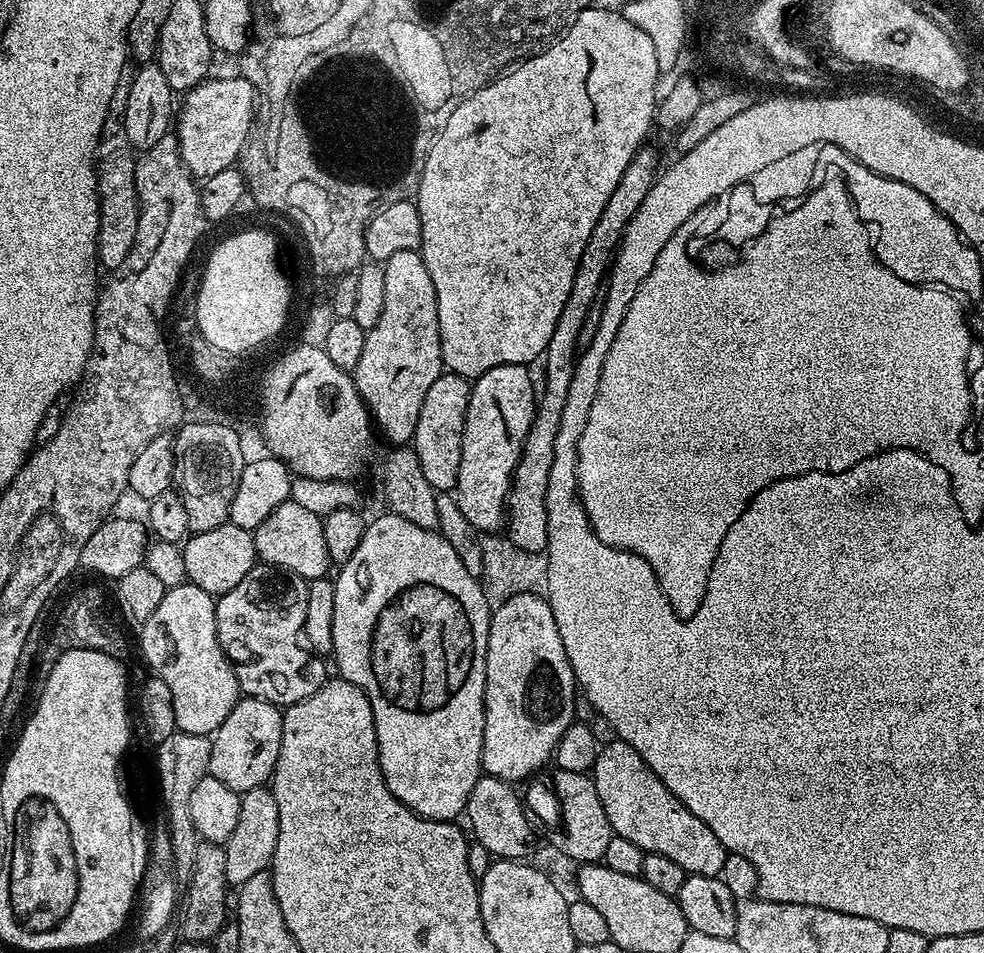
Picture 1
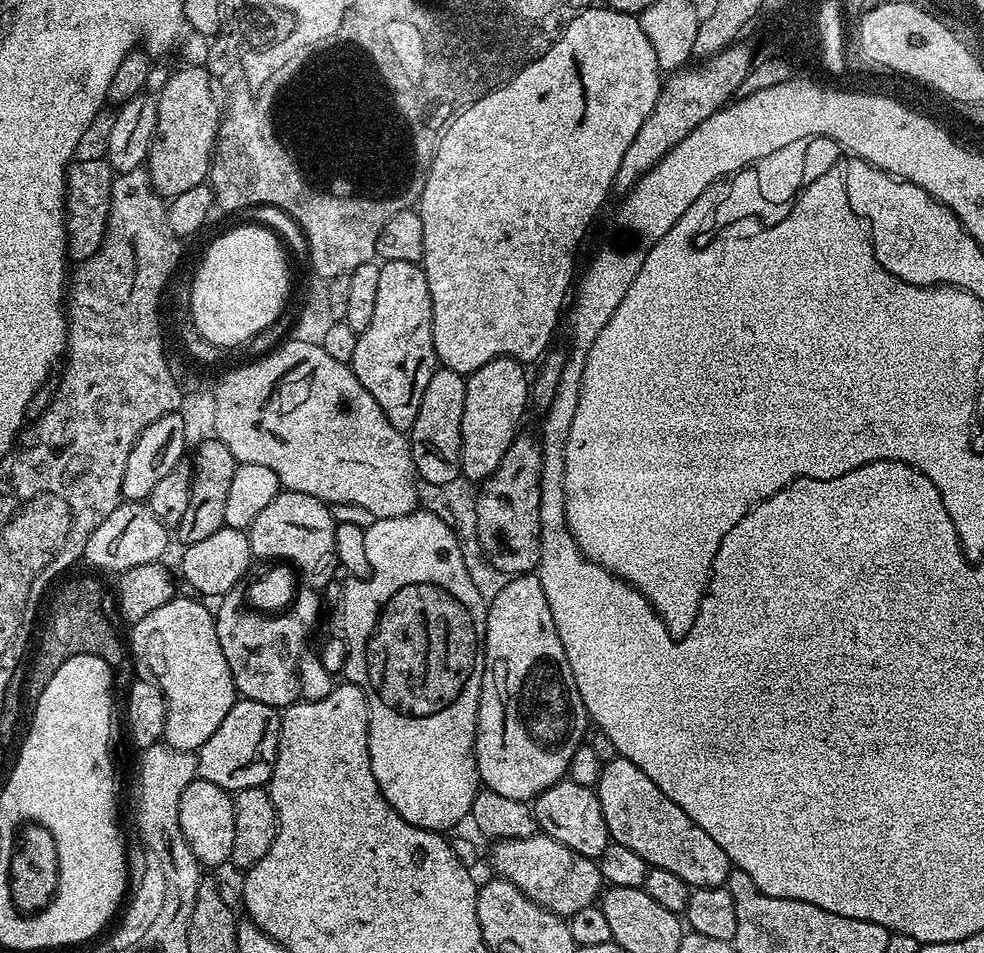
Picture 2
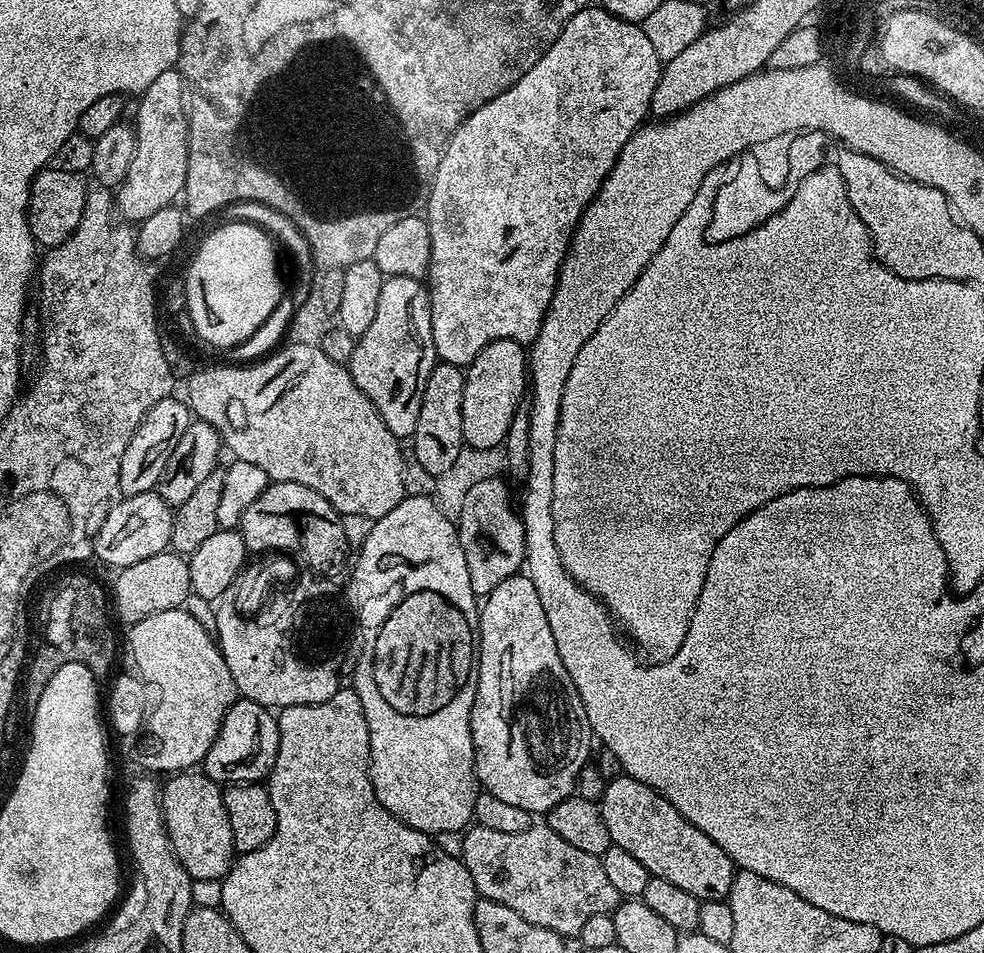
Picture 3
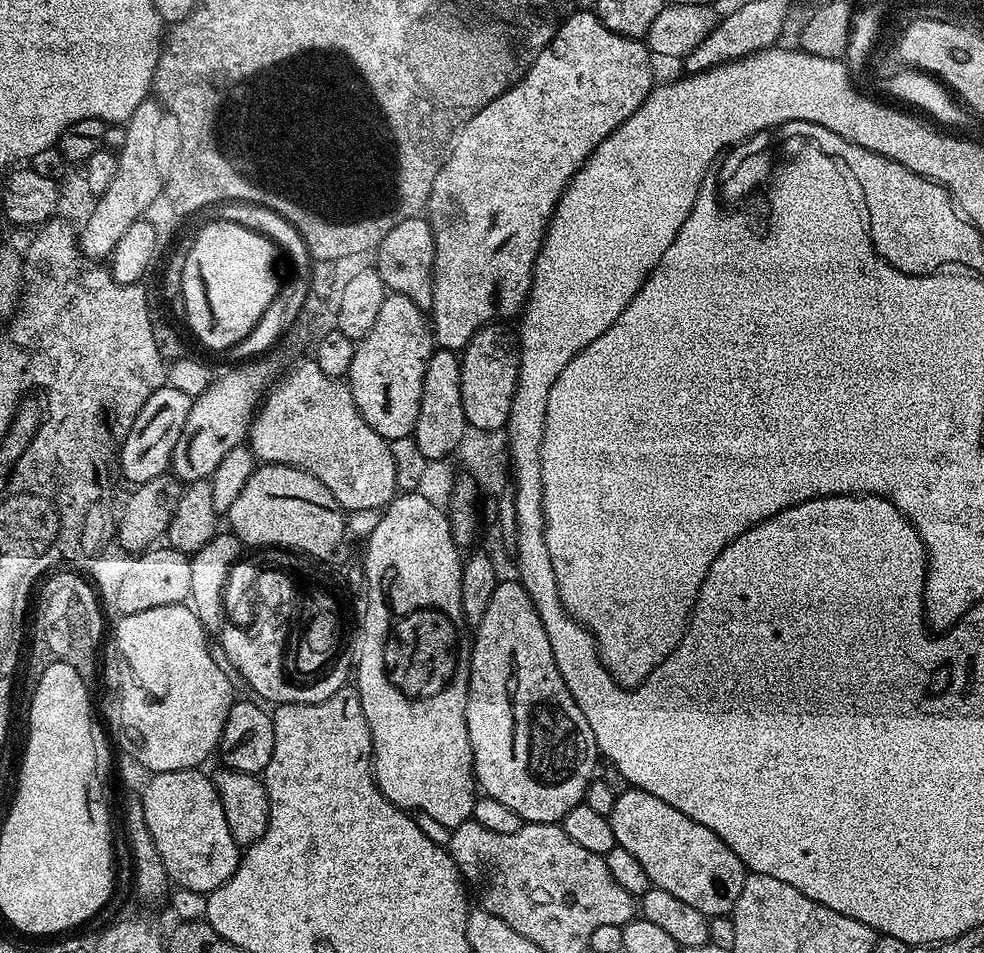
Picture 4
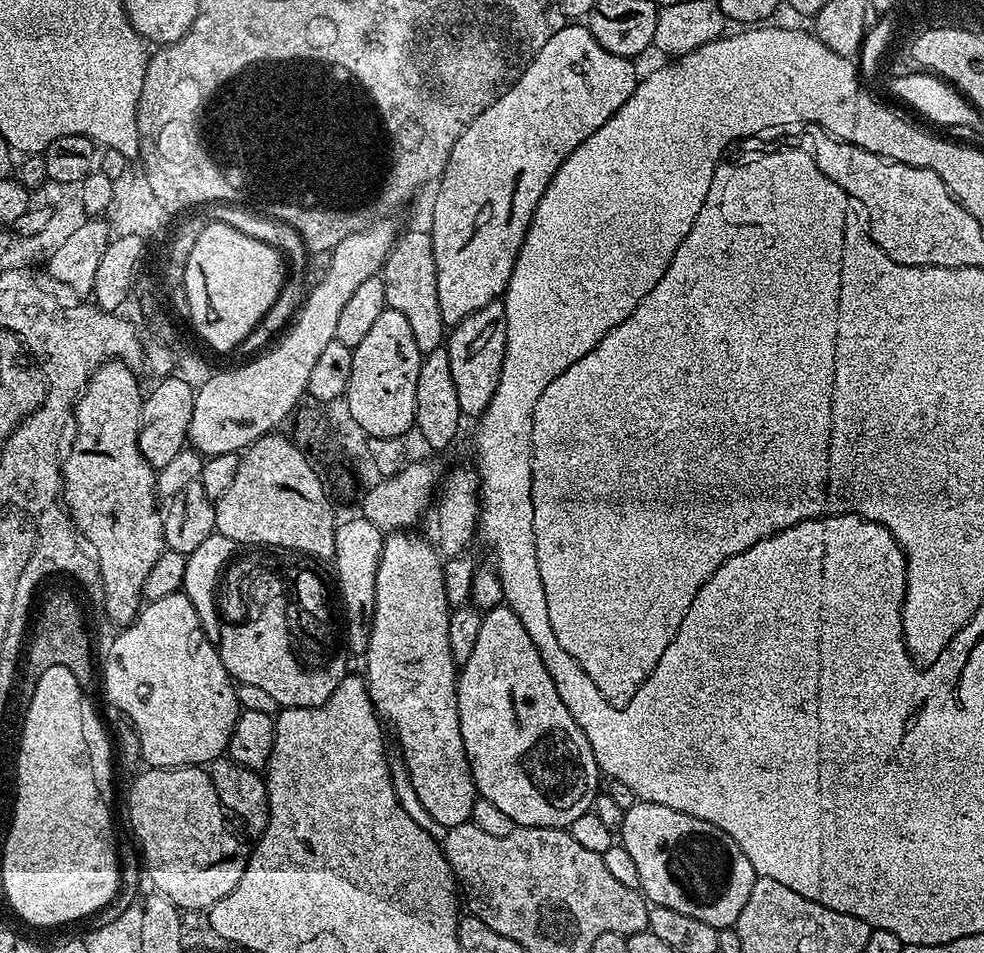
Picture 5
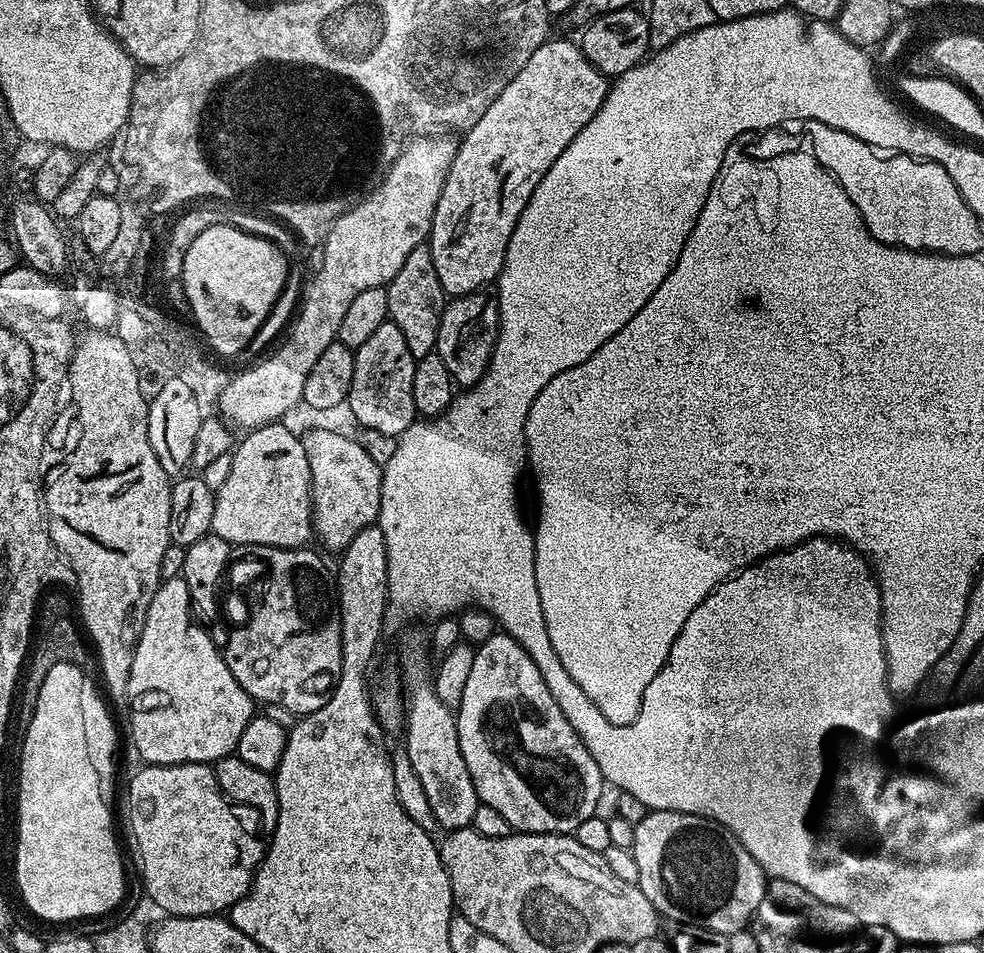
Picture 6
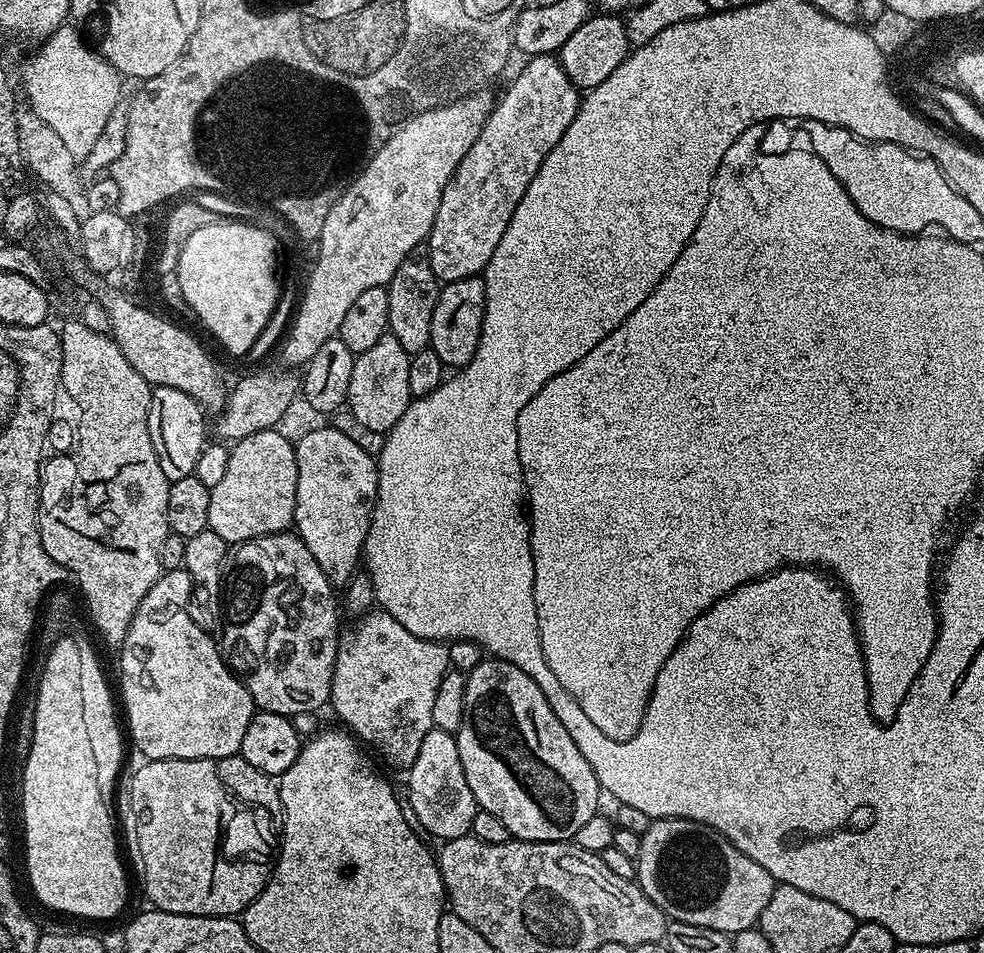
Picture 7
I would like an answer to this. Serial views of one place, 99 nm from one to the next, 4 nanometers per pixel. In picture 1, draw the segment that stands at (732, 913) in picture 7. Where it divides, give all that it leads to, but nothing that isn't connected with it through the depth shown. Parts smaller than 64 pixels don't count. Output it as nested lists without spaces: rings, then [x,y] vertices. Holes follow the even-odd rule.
[[[619,738],[603,745],[590,775],[615,835],[634,842],[634,846],[646,854],[653,852],[671,858],[693,876],[719,876],[729,855],[722,842],[718,842],[714,830],[710,830],[702,818],[694,818],[694,814],[666,790],[658,774],[642,762],[642,754],[638,754],[634,746]]]

